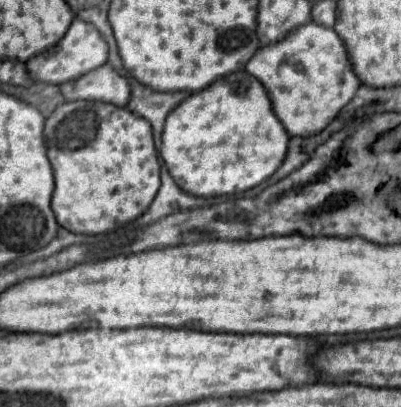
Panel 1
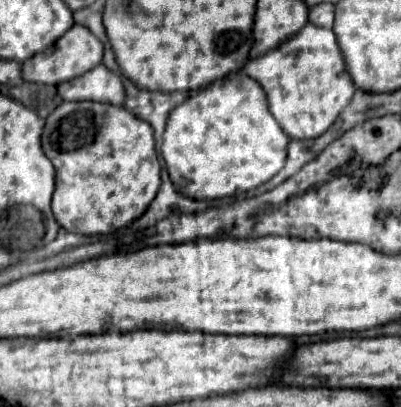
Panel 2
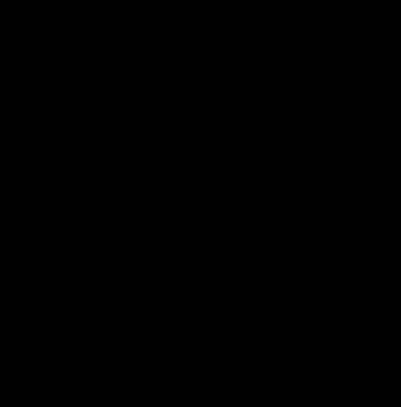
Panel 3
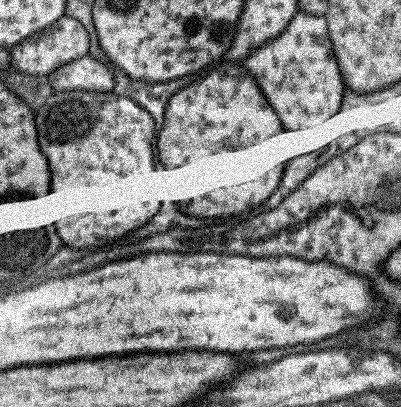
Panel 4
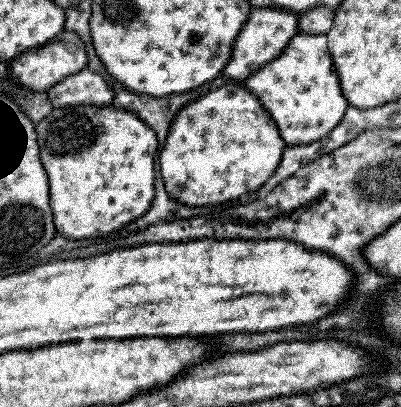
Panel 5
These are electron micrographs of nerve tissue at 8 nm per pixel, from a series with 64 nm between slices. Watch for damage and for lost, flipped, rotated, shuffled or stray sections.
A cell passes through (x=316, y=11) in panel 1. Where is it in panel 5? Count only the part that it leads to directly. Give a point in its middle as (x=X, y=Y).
(x=316, y=22)

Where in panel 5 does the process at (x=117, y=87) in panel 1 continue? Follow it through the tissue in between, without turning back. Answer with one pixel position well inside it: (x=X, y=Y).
(x=86, y=87)

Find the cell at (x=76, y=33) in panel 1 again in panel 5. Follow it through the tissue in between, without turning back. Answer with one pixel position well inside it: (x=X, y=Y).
(x=46, y=66)

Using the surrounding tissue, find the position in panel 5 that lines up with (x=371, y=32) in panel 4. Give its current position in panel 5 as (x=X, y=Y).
(x=375, y=48)

